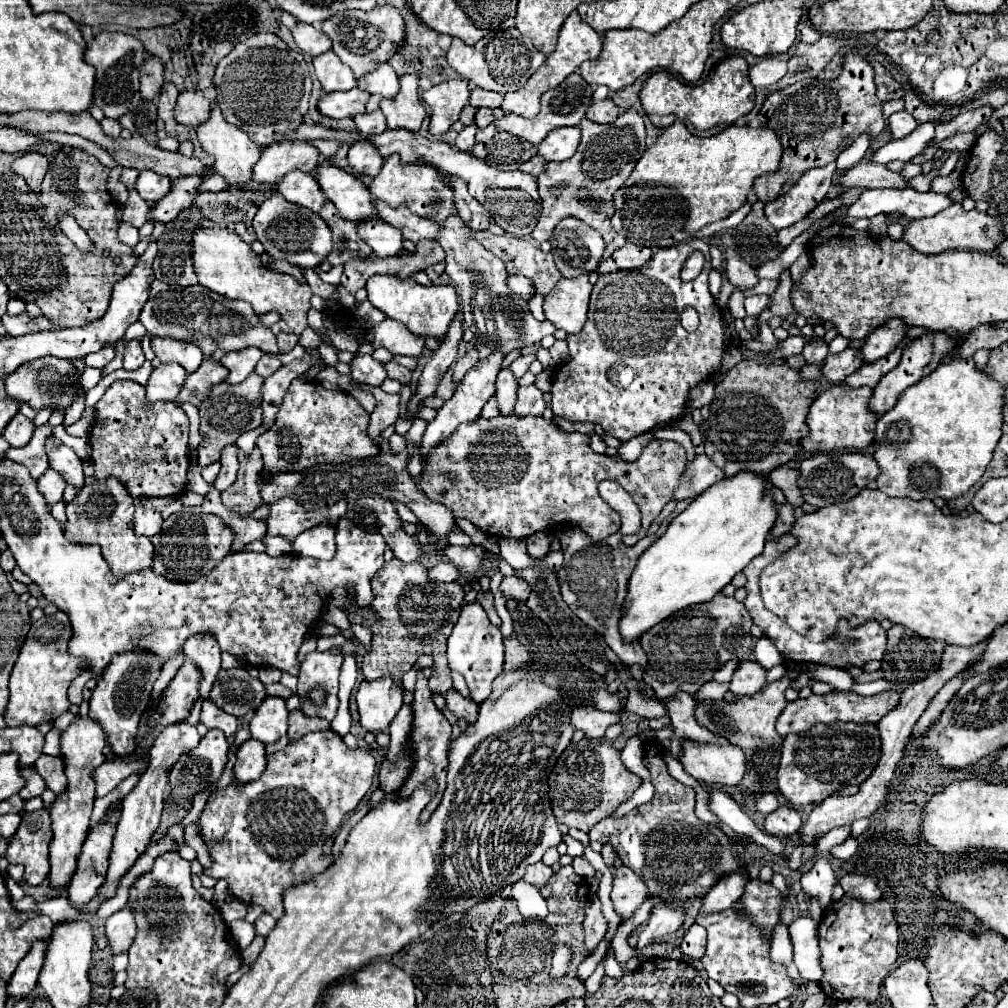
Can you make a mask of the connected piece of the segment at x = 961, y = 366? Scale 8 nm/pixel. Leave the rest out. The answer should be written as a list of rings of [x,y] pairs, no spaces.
[[[972,358],[942,362],[930,376],[912,384],[898,400],[898,404],[880,416],[876,422],[874,460],[878,462],[878,490],[888,496],[906,496],[912,500],[954,500],[966,494],[984,474],[992,452],[1002,436],[1002,386],[984,372],[974,368]]]

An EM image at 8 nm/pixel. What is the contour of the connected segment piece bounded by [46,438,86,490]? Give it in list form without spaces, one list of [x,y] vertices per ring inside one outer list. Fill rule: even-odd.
[[[50,438],[46,442],[46,454],[50,460],[50,466],[58,470],[70,486],[80,490],[84,482],[84,472],[82,472],[82,460],[76,456],[76,452],[68,446],[64,446],[58,438]]]

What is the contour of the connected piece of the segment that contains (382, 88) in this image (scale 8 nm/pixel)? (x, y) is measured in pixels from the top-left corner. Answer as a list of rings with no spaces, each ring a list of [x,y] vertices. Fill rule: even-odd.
[[[382,64],[378,70],[362,76],[358,80],[358,88],[370,92],[370,94],[378,94],[382,98],[394,98],[400,90],[400,82],[396,72],[392,70],[390,64]]]

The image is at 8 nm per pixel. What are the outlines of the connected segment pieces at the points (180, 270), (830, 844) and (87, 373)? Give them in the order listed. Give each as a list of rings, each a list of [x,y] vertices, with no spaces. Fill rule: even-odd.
[[[198,206],[184,208],[170,224],[158,242],[158,256],[154,258],[156,280],[170,282],[172,286],[196,284],[196,272],[192,268],[192,236],[202,228],[204,214]]]
[[[840,826],[840,828],[832,828],[830,832],[826,832],[820,840],[818,840],[818,852],[828,854],[834,846],[842,844],[846,838],[850,836],[850,826]]]
[[[86,366],[86,368],[84,368],[84,374],[82,374],[82,378],[80,378],[80,382],[82,382],[84,390],[90,390],[92,386],[96,386],[96,384],[98,384],[98,380],[100,380],[100,378],[102,378],[102,370],[100,370],[100,368]]]

